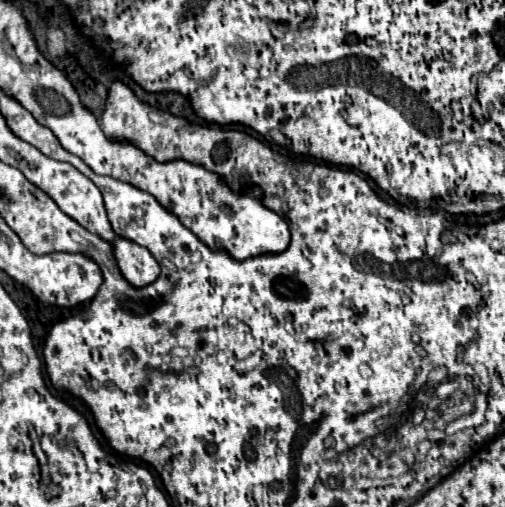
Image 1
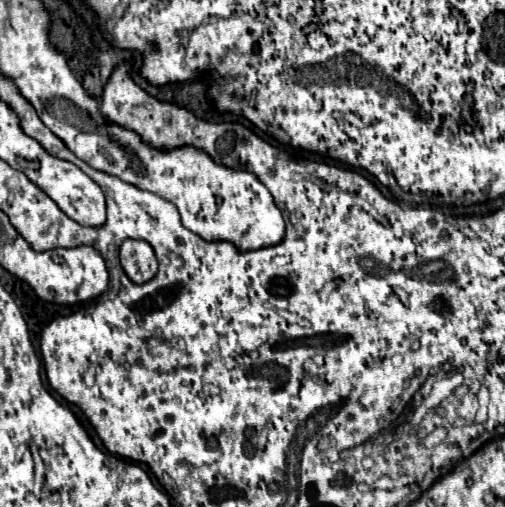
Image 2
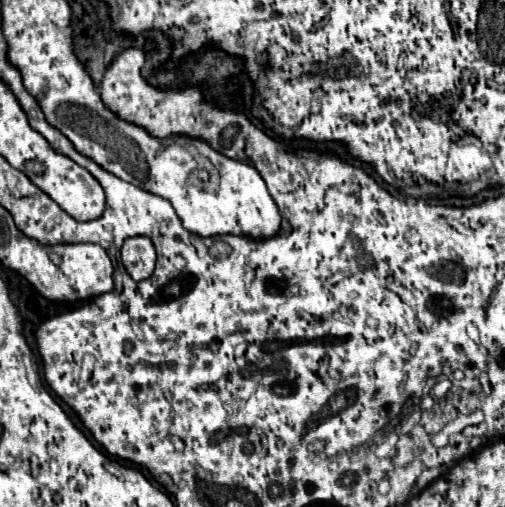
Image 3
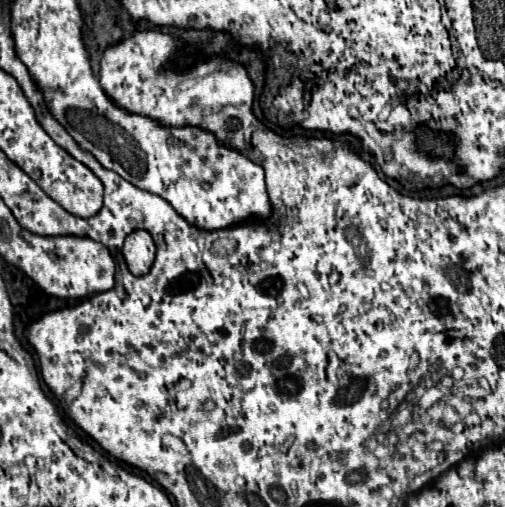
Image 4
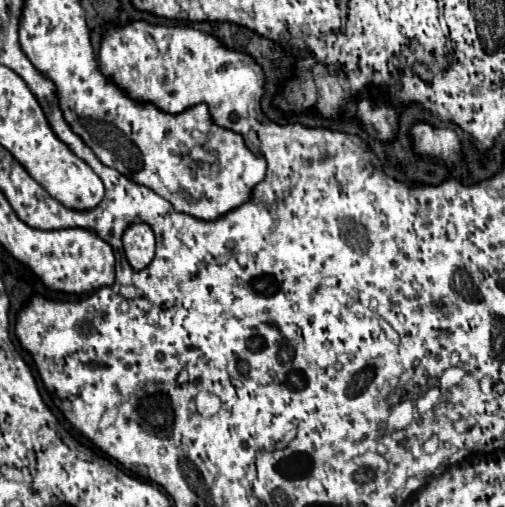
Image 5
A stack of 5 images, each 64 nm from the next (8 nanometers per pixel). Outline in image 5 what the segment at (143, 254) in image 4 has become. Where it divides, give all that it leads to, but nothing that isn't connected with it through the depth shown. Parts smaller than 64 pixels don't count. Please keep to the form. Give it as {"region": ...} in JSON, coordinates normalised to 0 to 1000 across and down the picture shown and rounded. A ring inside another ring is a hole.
{"region":[[[285,438],[257,442],[242,465],[242,477],[246,477],[250,509],[265,533],[281,533],[301,517],[309,473],[293,442]]]}

